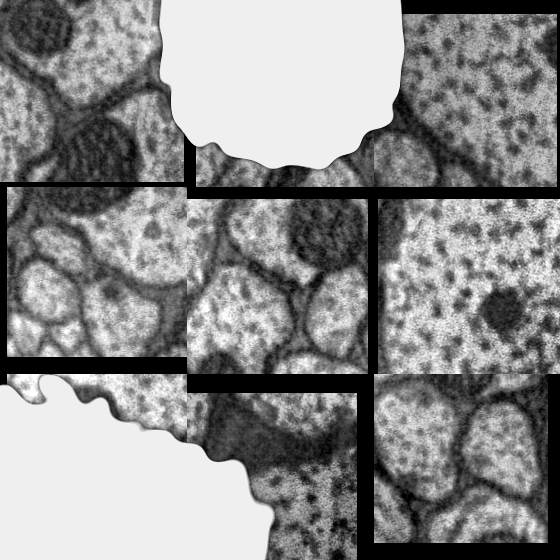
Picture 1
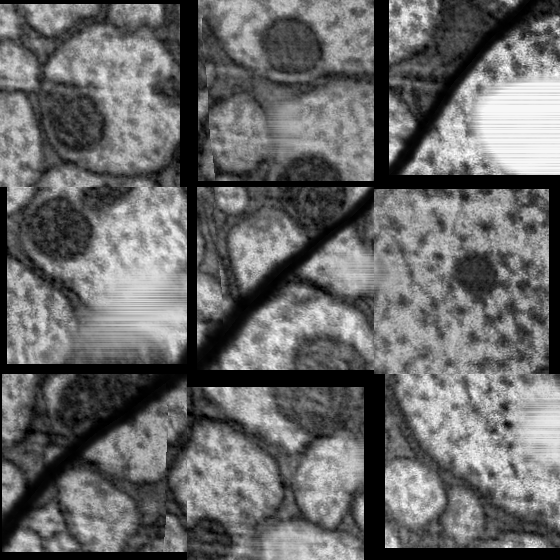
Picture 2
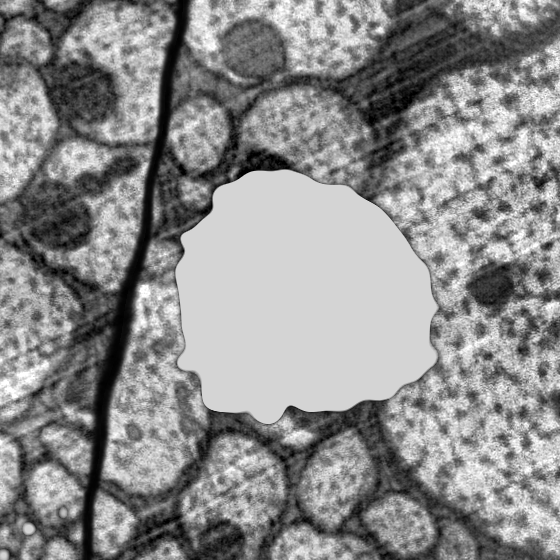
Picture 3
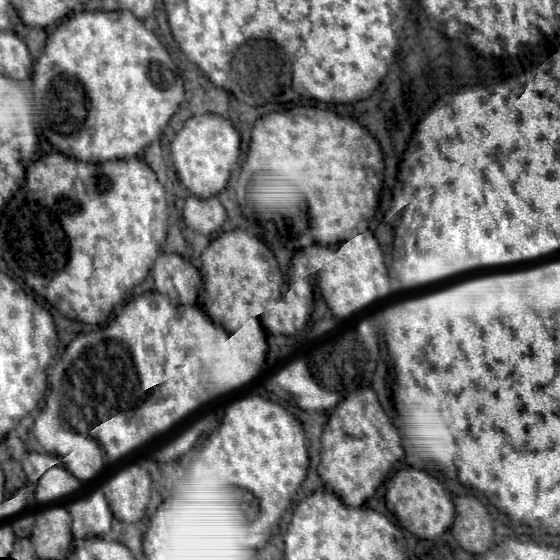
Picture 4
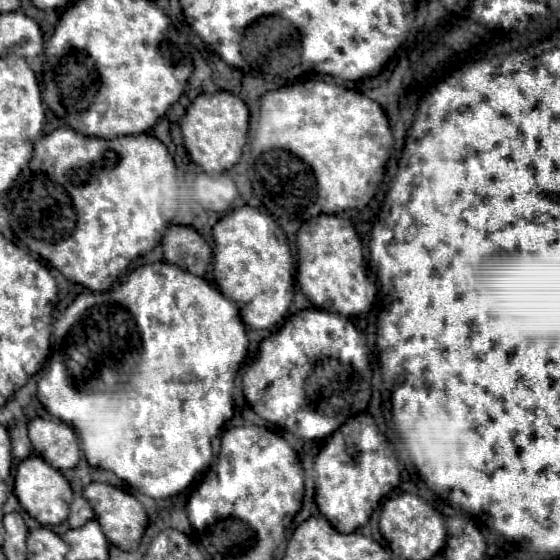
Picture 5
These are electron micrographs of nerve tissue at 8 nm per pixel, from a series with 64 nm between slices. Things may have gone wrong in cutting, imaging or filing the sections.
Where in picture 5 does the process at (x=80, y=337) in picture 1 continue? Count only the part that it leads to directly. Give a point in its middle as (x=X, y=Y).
(x=80, y=512)

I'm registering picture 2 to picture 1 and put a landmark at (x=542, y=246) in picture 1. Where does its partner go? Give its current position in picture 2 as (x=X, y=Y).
(x=513, y=212)

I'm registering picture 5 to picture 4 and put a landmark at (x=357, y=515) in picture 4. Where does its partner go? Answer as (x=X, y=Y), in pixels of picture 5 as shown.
(x=349, y=541)

